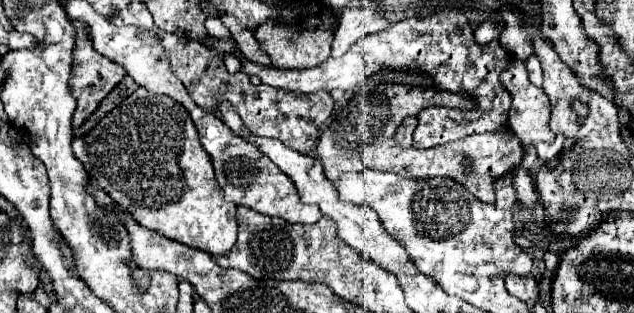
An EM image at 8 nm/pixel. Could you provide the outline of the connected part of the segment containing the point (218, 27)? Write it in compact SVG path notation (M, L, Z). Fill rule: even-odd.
M207 18L205 20L205 26L207 26L207 34L209 36L215 36L215 38L231 38L229 36L229 30L223 26L223 22L221 22L221 18Z

